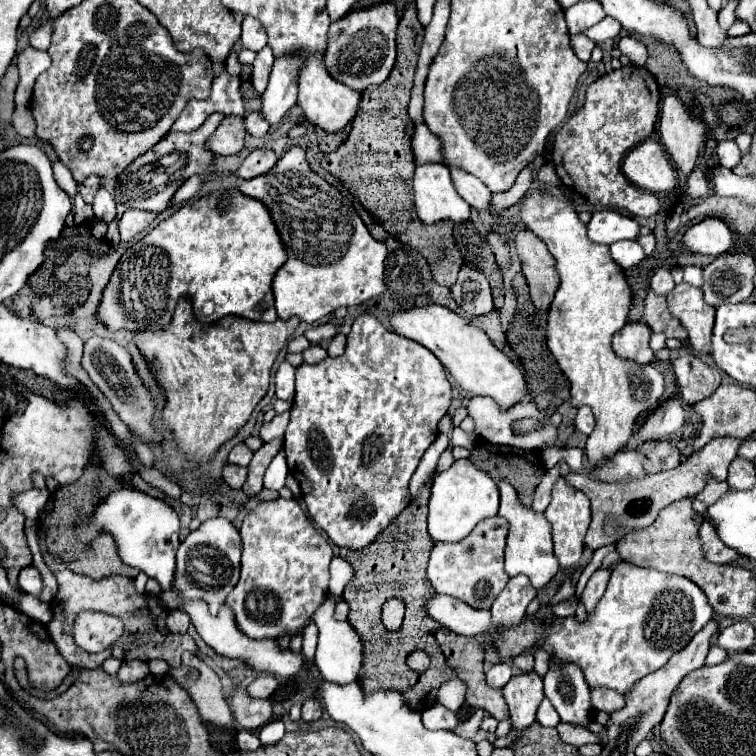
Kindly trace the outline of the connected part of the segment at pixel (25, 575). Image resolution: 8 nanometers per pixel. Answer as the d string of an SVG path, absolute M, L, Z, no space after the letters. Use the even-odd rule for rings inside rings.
M26 566L20 576L18 576L18 586L22 592L28 592L28 594L34 594L36 598L40 596L40 590L42 590L42 578L40 578L40 572L34 568L34 566Z

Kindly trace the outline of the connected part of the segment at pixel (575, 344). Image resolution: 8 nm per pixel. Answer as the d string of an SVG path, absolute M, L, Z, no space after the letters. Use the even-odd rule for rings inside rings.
M552 190L534 192L524 198L520 206L520 220L526 230L534 232L540 240L546 242L550 254L556 258L556 270L560 274L560 288L554 296L548 316L548 330L546 342L554 358L558 360L562 372L572 384L572 406L590 406L596 416L596 426L586 442L586 458L590 466L590 474L594 476L616 452L620 452L632 438L636 424L642 414L648 414L658 408L662 394L664 394L664 376L652 366L640 366L630 360L622 360L612 350L612 336L626 324L628 310L630 310L630 286L622 274L622 268L610 258L610 250L604 244L590 244L586 236L586 224L580 222L574 204L562 196L554 194Z

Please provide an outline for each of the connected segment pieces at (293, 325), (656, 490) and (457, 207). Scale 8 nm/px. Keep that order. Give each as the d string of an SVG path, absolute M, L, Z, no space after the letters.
M180 300L178 314L174 314L174 320L166 330L136 334L136 344L150 362L150 368L156 374L158 384L168 394L168 404L162 412L162 418L164 424L168 424L174 430L180 450L184 450L188 456L196 456L200 462L206 462L212 458L220 444L224 444L236 434L236 430L250 418L256 404L264 398L268 390L272 364L278 352L286 346L288 338L298 328L298 324L298 318L290 318L288 322L276 320L272 324L266 324L228 316L218 320L216 324L202 326L192 312L190 300Z
M714 438L696 456L690 456L678 468L658 472L658 474L646 474L640 480L596 482L586 474L572 474L570 476L572 484L590 498L592 517L584 544L592 550L602 548L606 544L614 544L632 530L648 528L656 520L658 512L668 504L682 500L684 496L694 498L704 488L704 482L708 476L714 476L716 480L726 480L728 466L736 458L740 444L742 440L736 440L736 438Z
M442 164L416 166L414 206L424 224L434 224L440 220L466 222L472 210L470 204L456 192L450 172Z

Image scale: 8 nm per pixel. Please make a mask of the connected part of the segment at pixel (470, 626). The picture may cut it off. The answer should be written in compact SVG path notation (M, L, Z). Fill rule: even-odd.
M436 594L426 602L428 614L440 622L444 628L458 632L462 636L478 636L482 632L492 630L492 614L490 610L478 610L462 600L452 596Z

